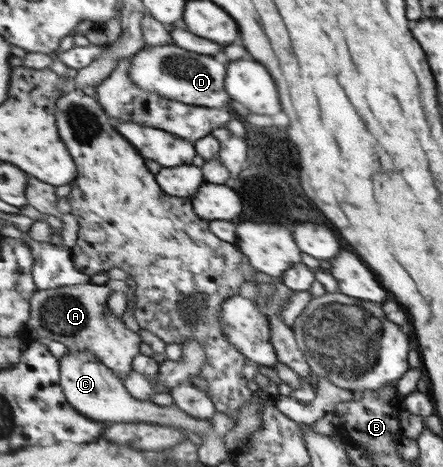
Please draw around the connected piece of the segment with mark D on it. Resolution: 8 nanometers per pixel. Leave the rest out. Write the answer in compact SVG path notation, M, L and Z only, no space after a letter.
M176 44L160 47L146 45L133 56L131 78L142 89L188 105L231 109L233 99L227 90L226 67L227 63L220 57L196 53Z

